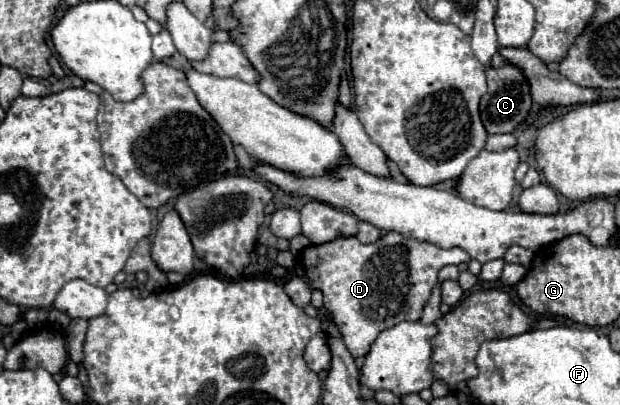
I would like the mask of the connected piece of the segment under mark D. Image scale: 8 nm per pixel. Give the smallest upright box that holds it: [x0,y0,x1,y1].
[298,232,468,356]

